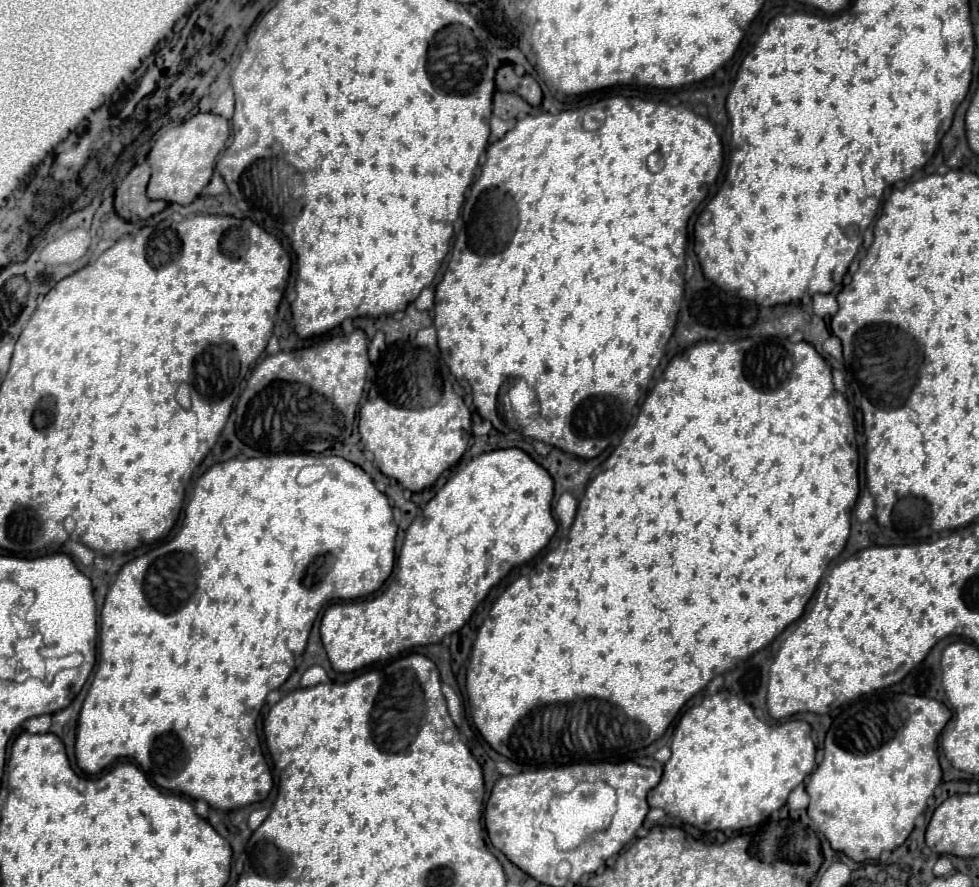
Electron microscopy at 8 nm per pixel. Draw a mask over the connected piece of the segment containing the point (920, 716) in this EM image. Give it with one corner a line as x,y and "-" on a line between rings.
875,691
865,697
839,707
825,737
825,757
805,787
811,797
807,807
811,821
825,835
833,851
845,853
857,863
879,859
881,851
893,851
913,831
915,819
923,813
927,799
941,781
937,737
951,717
951,711
941,701
921,695

